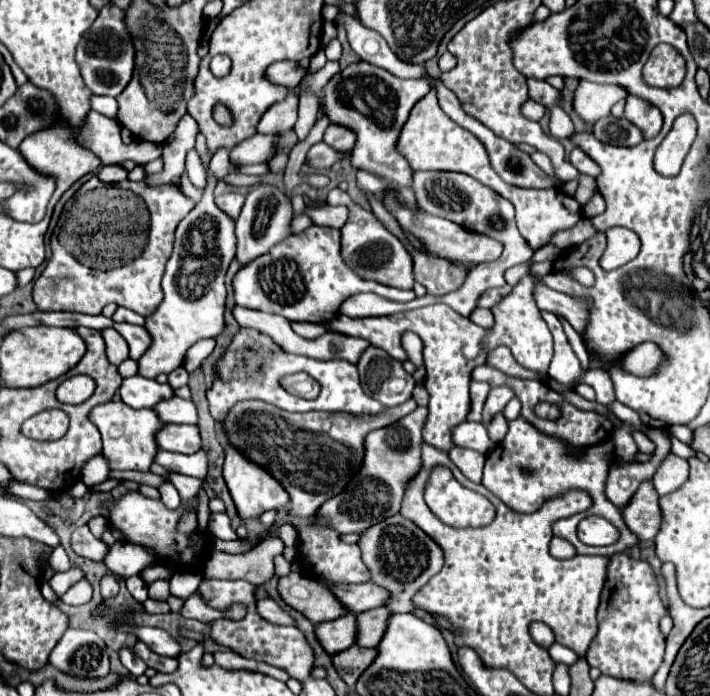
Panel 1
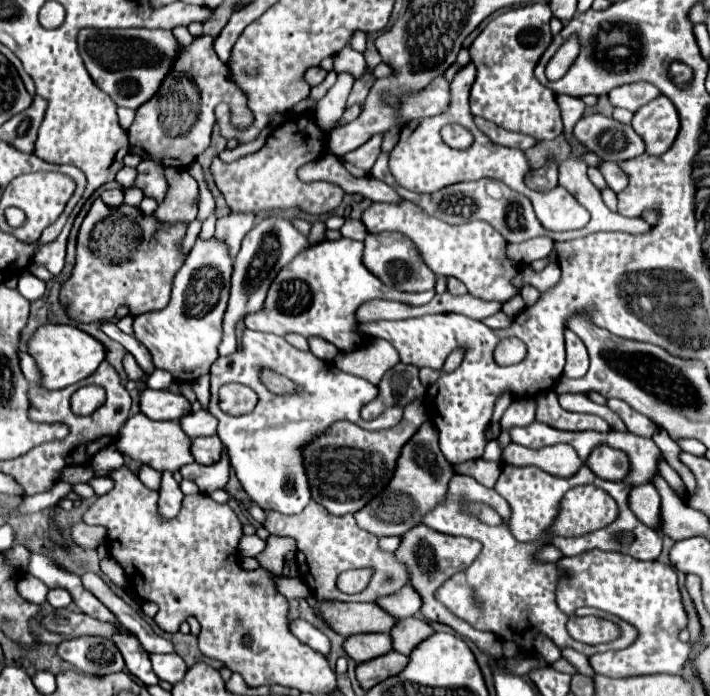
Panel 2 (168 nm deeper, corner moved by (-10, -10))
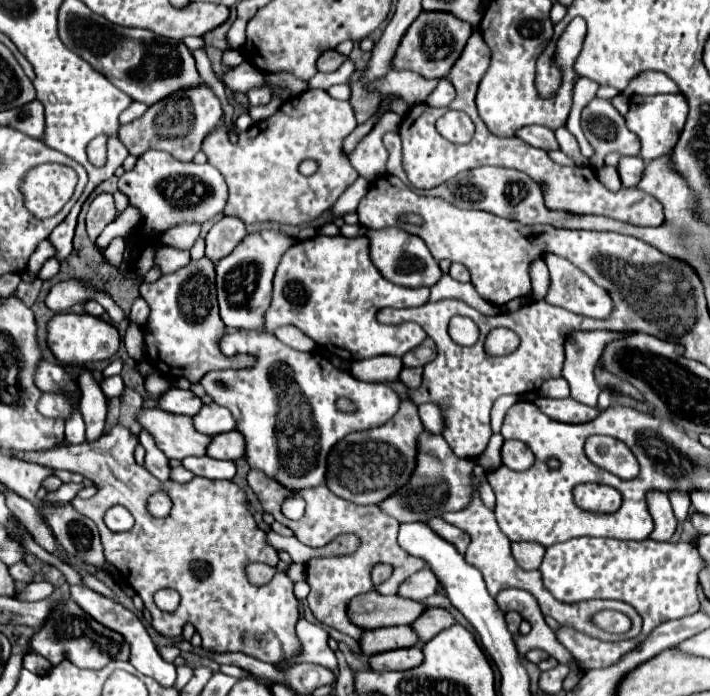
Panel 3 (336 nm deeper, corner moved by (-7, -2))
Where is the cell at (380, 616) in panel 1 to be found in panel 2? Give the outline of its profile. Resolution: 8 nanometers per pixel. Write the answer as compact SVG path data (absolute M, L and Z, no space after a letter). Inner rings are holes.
M414 616L398 620L390 632L394 650L400 654L410 654L410 650L414 650L414 646L418 646L418 642L426 640L428 634L434 634L430 622L414 618Z

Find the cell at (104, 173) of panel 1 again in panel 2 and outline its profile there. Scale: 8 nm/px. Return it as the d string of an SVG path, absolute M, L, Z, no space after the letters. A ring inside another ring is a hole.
M104 190L100 198L102 198L102 202L106 202L106 206L110 206L110 208L118 208L118 206L122 204L124 192L122 192L122 190Z

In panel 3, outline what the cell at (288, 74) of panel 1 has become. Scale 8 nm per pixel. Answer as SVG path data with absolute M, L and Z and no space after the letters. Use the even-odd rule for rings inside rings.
M327 50L327 52L323 52L323 54L319 56L319 60L317 60L317 70L319 70L319 72L333 72L333 70L337 70L337 68L341 66L343 60L345 60L345 56L337 54L335 50Z

